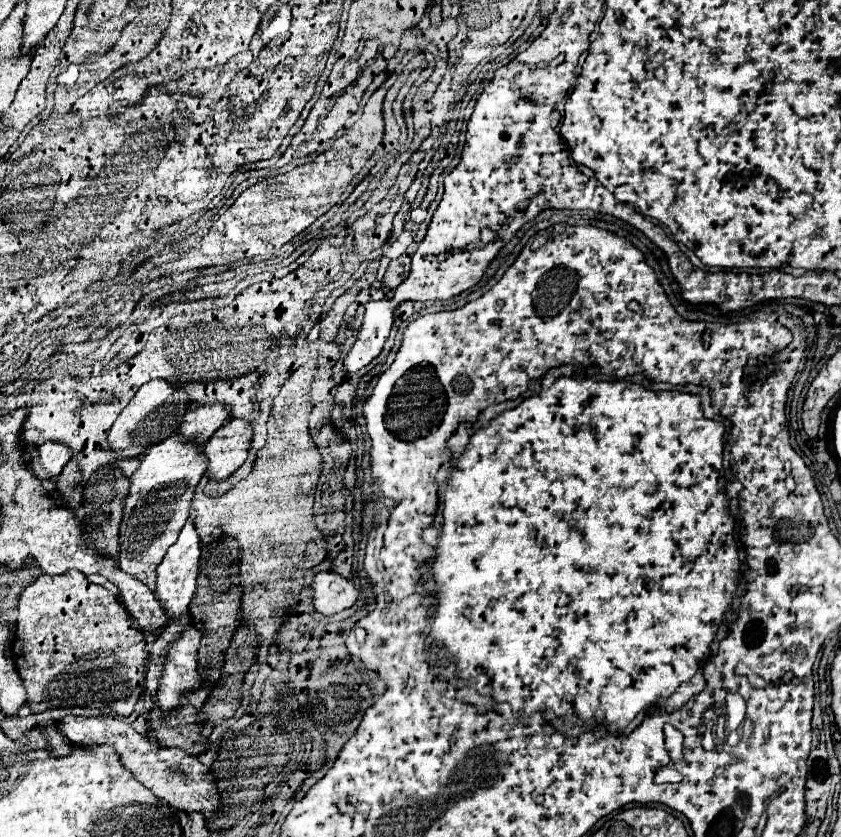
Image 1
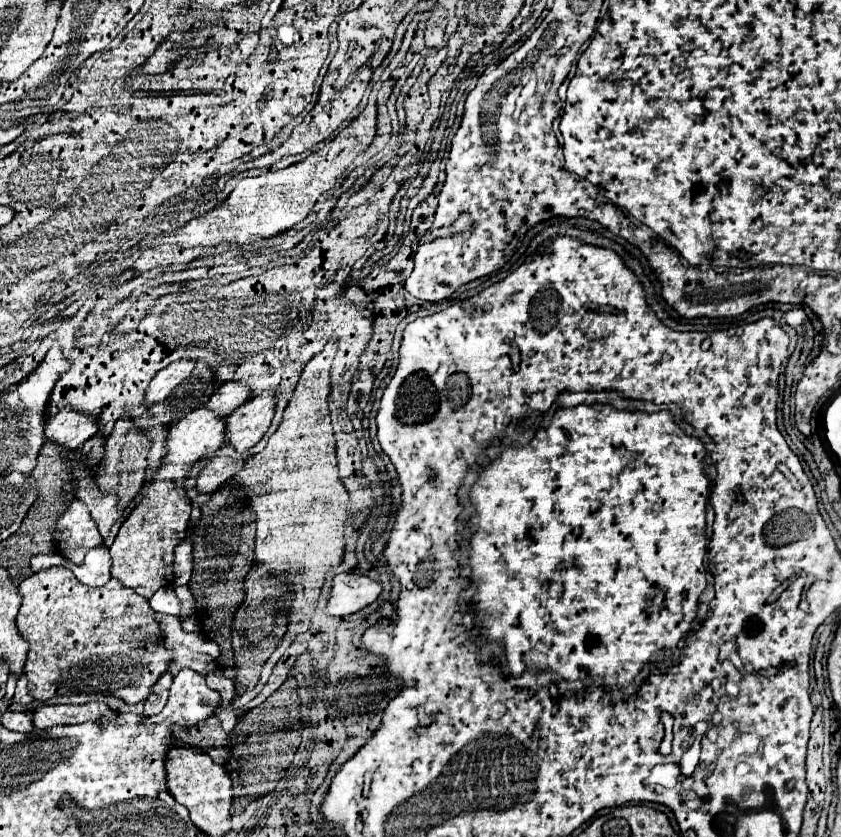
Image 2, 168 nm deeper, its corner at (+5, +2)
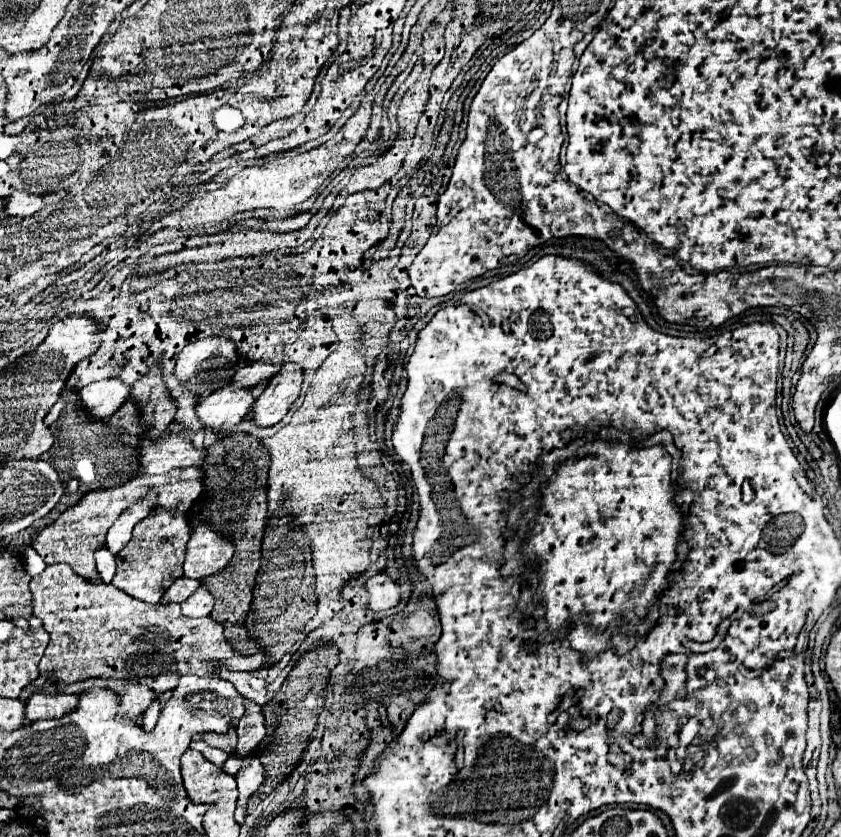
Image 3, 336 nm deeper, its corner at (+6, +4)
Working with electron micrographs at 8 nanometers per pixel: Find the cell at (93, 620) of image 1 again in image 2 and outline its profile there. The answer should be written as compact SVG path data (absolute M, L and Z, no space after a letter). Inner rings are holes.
M49 567L27 577L19 585L19 591L23 595L23 603L17 615L17 627L29 641L25 675L29 679L31 697L37 703L45 703L55 695L75 693L115 695L125 703L139 703L151 695L153 685L165 671L169 671L173 657L165 647L163 631L155 619L155 611L149 607L149 599L135 595L117 579L95 589L83 585L67 567Z

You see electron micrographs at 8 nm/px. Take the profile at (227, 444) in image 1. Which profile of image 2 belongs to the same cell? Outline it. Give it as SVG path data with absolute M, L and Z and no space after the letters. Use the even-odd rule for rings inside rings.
M263 391L227 417L227 441L231 441L237 451L249 451L261 441L275 415L275 395L275 391Z

